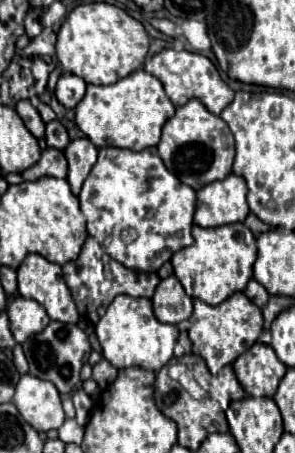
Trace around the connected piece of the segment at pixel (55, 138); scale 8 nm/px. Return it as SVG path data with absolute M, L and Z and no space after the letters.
M51 121L47 123L47 131L45 131L45 141L47 141L47 147L53 147L53 149L65 149L67 143L69 143L69 137L67 137L67 129L59 123L59 121Z

